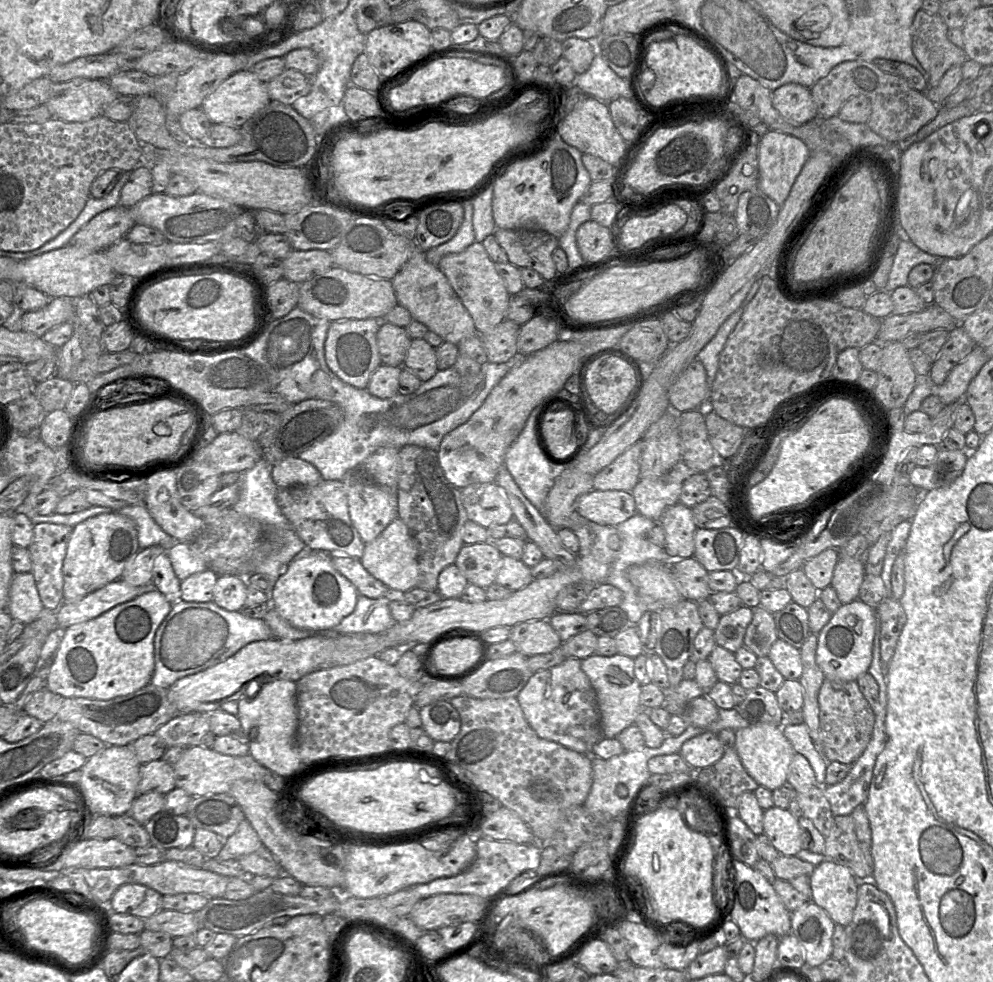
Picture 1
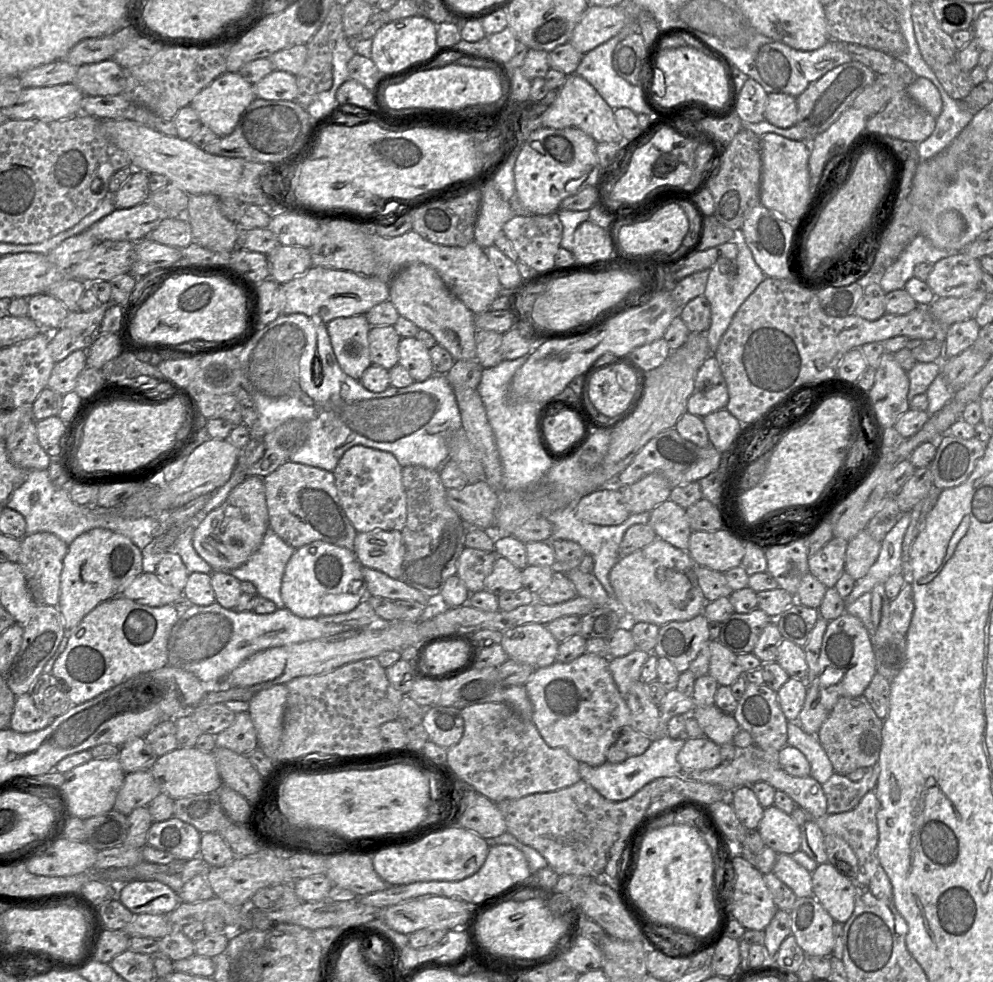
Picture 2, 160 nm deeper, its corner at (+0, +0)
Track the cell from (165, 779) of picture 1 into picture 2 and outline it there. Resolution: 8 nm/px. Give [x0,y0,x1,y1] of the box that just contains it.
[113,770,160,815]

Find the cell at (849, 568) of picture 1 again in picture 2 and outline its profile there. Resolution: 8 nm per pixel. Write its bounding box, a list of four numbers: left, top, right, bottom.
[844,530,881,580]

